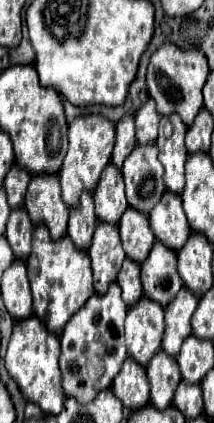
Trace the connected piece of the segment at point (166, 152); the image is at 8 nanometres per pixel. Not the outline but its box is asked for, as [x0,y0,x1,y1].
[156,114,188,194]

